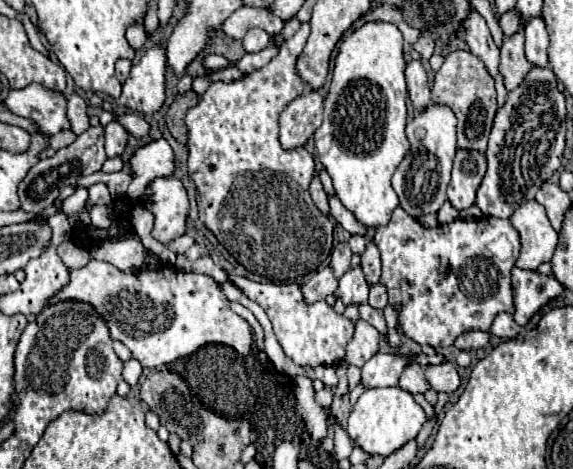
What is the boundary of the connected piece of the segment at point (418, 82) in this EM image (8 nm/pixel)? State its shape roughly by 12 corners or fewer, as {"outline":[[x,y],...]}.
{"outline":[[420,60],[406,64],[408,94],[416,110],[430,104],[428,76]]}

